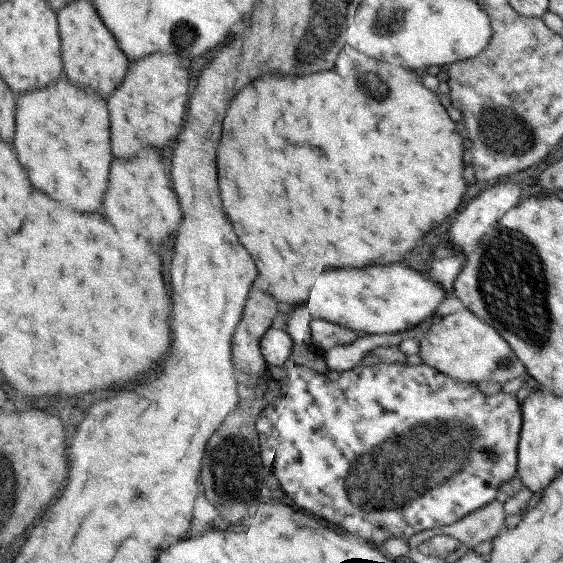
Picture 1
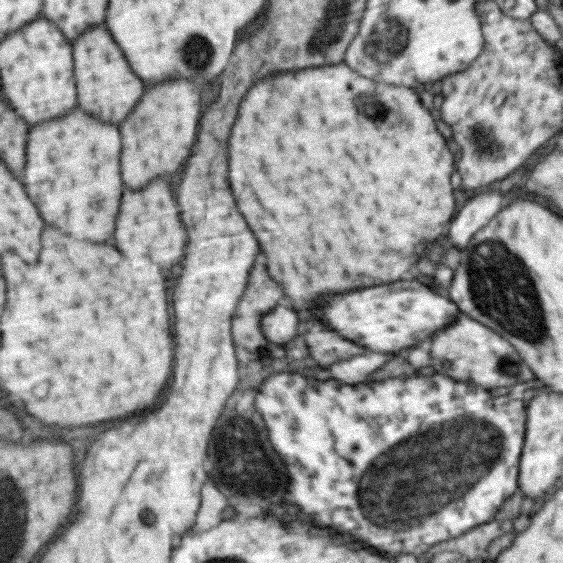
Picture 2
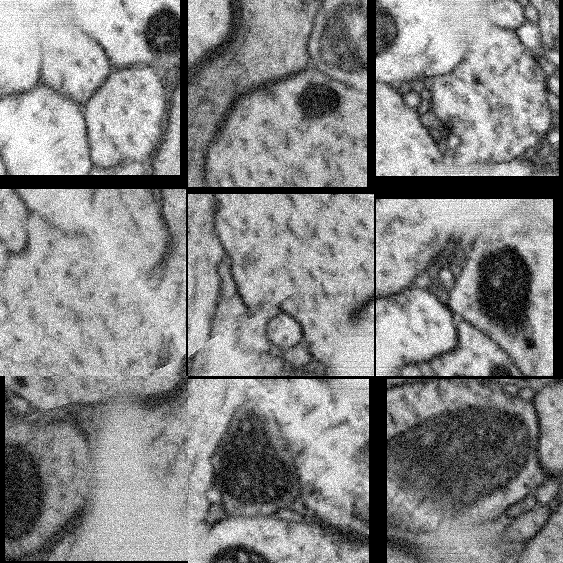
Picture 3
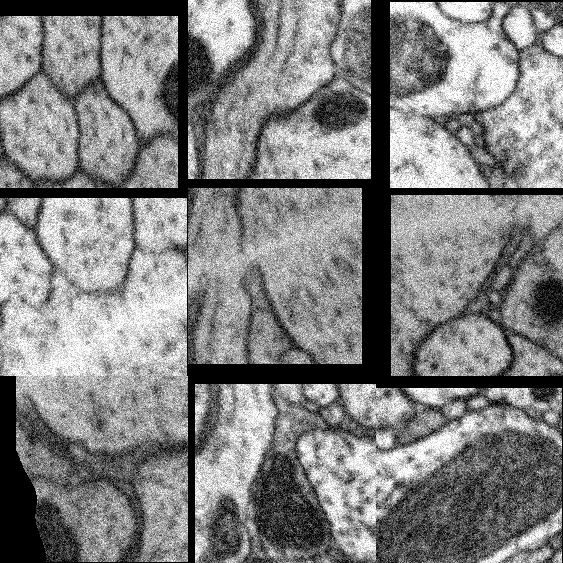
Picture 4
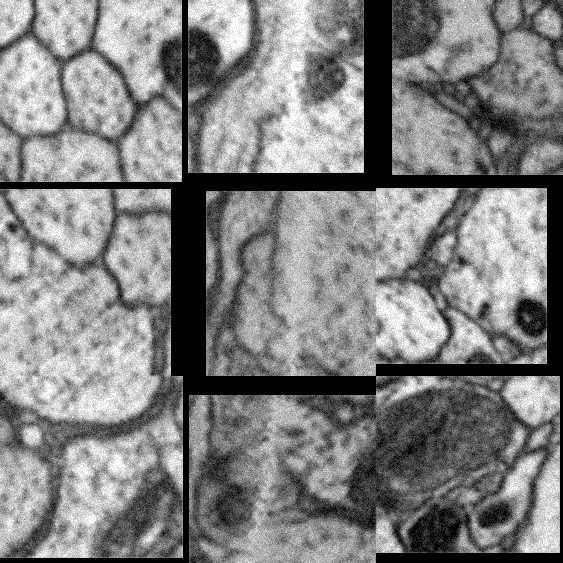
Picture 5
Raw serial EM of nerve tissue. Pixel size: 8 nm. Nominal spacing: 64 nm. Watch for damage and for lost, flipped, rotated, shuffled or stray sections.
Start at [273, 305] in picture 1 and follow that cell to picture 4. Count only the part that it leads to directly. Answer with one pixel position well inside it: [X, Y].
[267, 342]

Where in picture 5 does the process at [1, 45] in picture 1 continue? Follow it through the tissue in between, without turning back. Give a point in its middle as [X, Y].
[26, 81]

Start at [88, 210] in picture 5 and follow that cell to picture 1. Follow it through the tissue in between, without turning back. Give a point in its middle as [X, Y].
[64, 140]

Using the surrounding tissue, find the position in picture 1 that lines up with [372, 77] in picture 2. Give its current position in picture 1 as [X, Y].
[371, 58]

